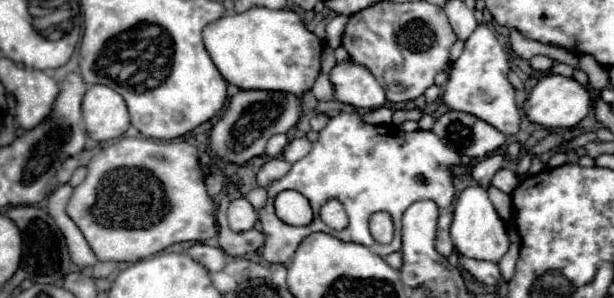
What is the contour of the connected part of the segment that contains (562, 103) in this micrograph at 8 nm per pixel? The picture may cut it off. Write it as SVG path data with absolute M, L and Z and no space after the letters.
M547 75L537 81L537 85L529 91L525 99L525 115L531 123L537 123L547 129L567 129L575 127L591 109L591 93L587 87L579 85L575 79L567 79L561 75Z

